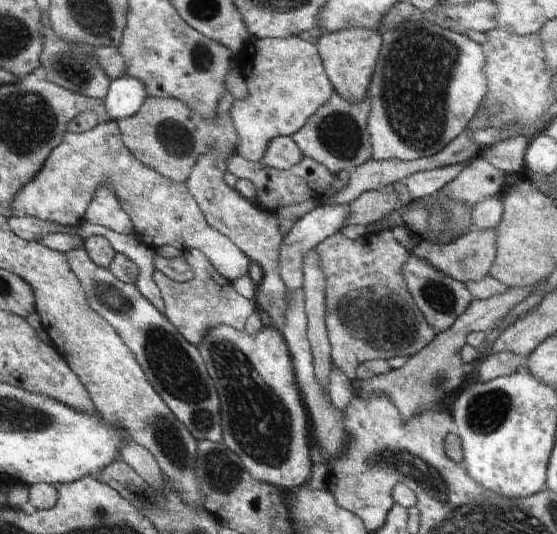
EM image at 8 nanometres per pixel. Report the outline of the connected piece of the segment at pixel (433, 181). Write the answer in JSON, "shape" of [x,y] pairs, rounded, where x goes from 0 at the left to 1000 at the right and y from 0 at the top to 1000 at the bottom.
{"shape":[[[840,298],[808,311],[740,324],[722,339],[732,348],[740,375],[750,376],[758,369],[786,361],[794,350],[813,339],[828,324],[828,318],[846,305],[846,300]]]}

